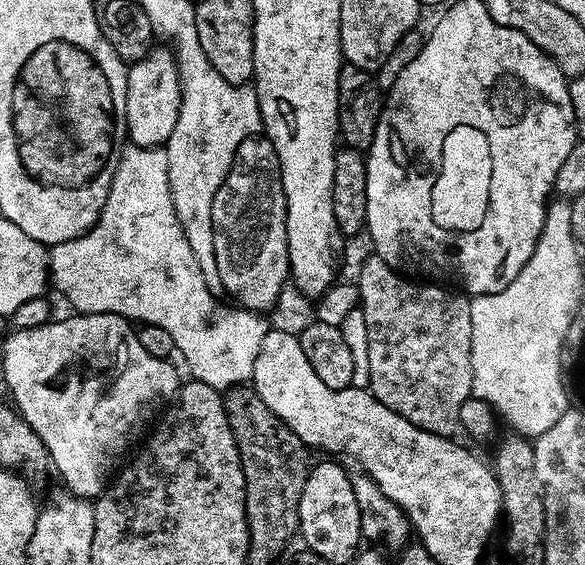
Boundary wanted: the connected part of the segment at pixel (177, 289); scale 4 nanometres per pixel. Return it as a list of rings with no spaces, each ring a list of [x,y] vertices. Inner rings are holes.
[[[130,142],[124,143],[111,186],[99,221],[83,236],[50,249],[49,280],[53,288],[65,299],[75,300],[76,313],[112,312],[140,325],[152,324],[167,330],[175,343],[175,352],[183,355],[190,375],[205,382],[205,386],[226,390],[246,385],[254,374],[254,362],[269,331],[269,324],[258,312],[234,310],[217,313],[215,332],[211,329],[213,297],[209,286],[205,286],[205,274],[201,274],[201,266],[197,266],[185,230],[179,228],[179,219],[171,206],[166,147],[142,148]]]

